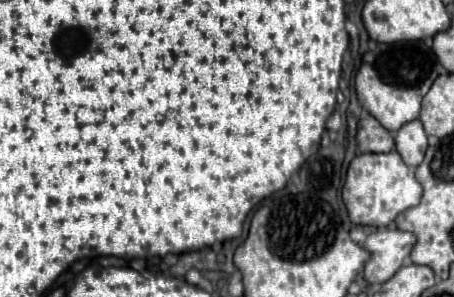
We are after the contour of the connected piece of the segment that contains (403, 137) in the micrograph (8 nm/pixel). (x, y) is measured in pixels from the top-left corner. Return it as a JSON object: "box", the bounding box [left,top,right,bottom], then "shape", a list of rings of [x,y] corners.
{"box":[394,120,428,168],"shape":[[[412,120],[404,124],[398,130],[394,142],[396,142],[396,152],[402,156],[402,160],[414,168],[422,162],[424,152],[428,148],[428,138],[426,138],[426,132],[420,120]]]}

